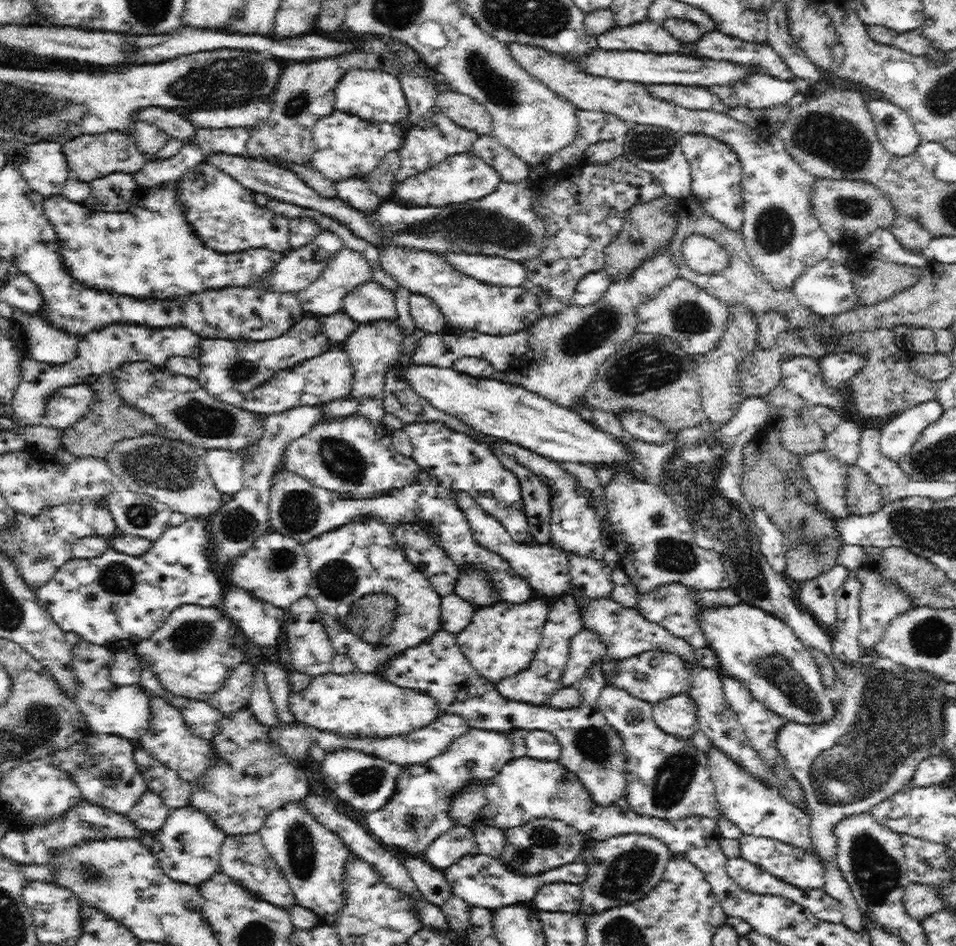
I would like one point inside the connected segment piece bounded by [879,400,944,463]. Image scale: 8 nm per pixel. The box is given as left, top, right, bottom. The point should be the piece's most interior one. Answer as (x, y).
(898, 436)

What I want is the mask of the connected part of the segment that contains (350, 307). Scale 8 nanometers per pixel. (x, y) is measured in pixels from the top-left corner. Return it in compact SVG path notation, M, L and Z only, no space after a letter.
M368 280L353 288L344 298L344 312L358 323L398 318L395 307L395 292L381 284Z

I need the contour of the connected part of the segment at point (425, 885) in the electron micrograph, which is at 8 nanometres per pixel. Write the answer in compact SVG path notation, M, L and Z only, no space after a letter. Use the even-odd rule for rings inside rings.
M402 856L401 864L408 870L410 879L416 884L418 889L426 901L442 907L447 901L452 898L453 892L451 891L448 880L443 876L442 870L434 869L432 865L424 864L422 860L414 858L414 856Z

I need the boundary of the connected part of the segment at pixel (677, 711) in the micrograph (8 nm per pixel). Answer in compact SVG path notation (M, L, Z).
M683 695L658 701L654 705L655 723L668 734L679 738L693 738L693 732L699 730L697 708L690 695Z

